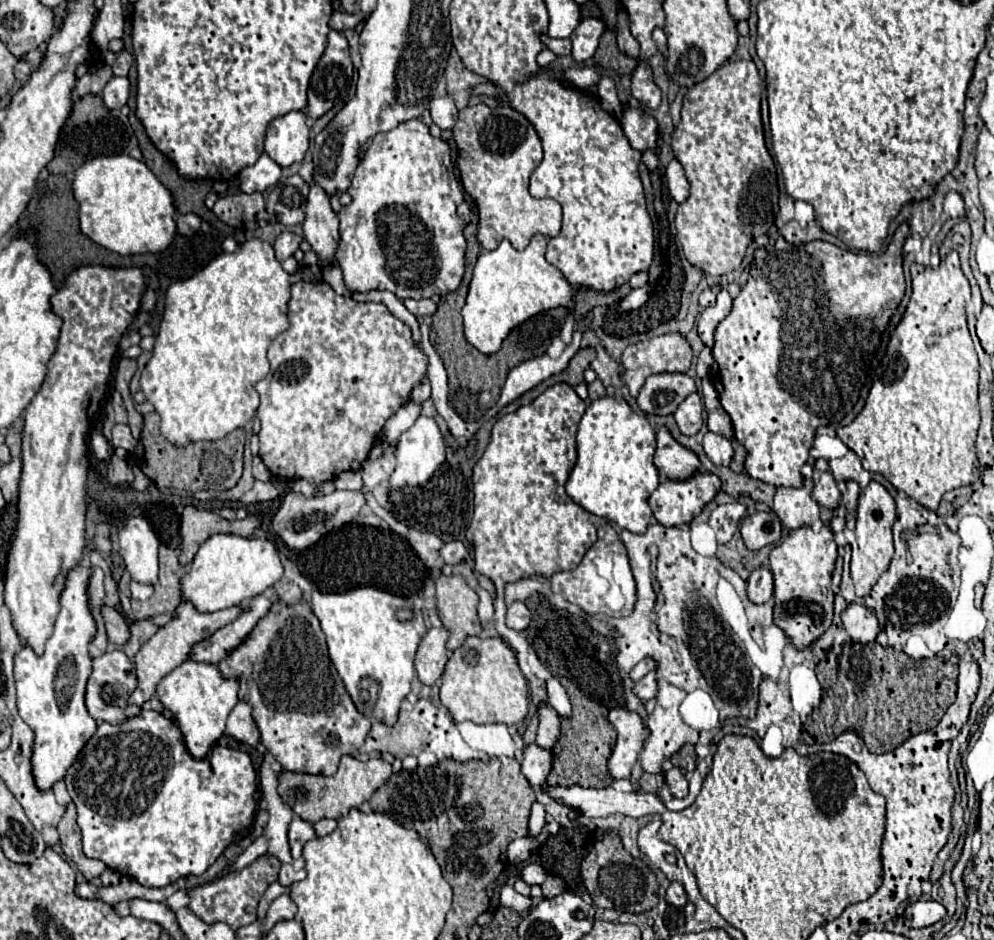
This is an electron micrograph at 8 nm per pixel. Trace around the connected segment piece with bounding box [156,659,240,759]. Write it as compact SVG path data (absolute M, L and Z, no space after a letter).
M192 659L178 665L158 683L156 695L164 703L164 707L176 715L180 731L184 733L184 743L196 759L202 759L224 733L226 719L238 703L238 687L240 685L236 677L228 679L216 665L198 663Z

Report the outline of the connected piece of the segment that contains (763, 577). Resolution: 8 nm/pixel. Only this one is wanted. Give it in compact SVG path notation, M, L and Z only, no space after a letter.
M758 567L748 579L748 599L752 603L766 603L774 599L774 577L768 567Z

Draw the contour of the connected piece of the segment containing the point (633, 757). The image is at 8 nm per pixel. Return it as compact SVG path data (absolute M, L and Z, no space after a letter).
M612 709L608 713L608 721L618 731L616 747L608 759L608 775L612 781L628 779L634 763L638 761L638 755L644 749L648 731L638 713L632 713L628 709Z

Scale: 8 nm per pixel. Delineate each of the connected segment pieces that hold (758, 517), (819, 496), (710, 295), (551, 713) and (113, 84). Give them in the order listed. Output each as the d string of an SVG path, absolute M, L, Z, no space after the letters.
M758 511L742 519L742 541L750 551L758 551L782 537L782 523L774 511Z
M826 459L814 461L814 491L812 491L812 497L828 509L838 507L840 503L840 491L836 487L836 481L832 477L832 471L830 471Z
M708 287L700 293L700 305L702 307L712 307L716 303L716 295L718 295L720 287Z
M548 703L544 707L540 707L538 713L540 713L540 727L538 727L536 743L540 747L552 749L552 745L556 743L556 739L560 735L560 717L556 715L556 711Z
M112 77L102 91L102 99L108 109L122 109L128 97L130 97L130 83L126 77Z

